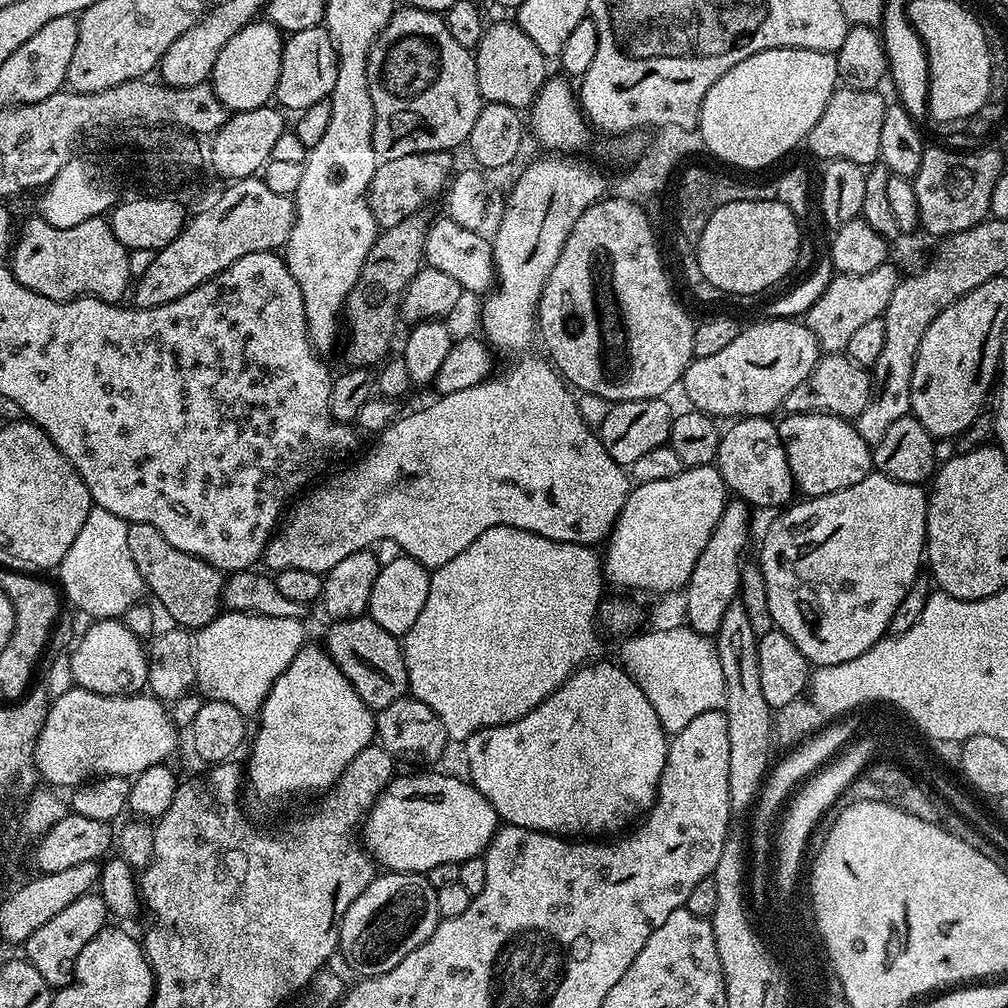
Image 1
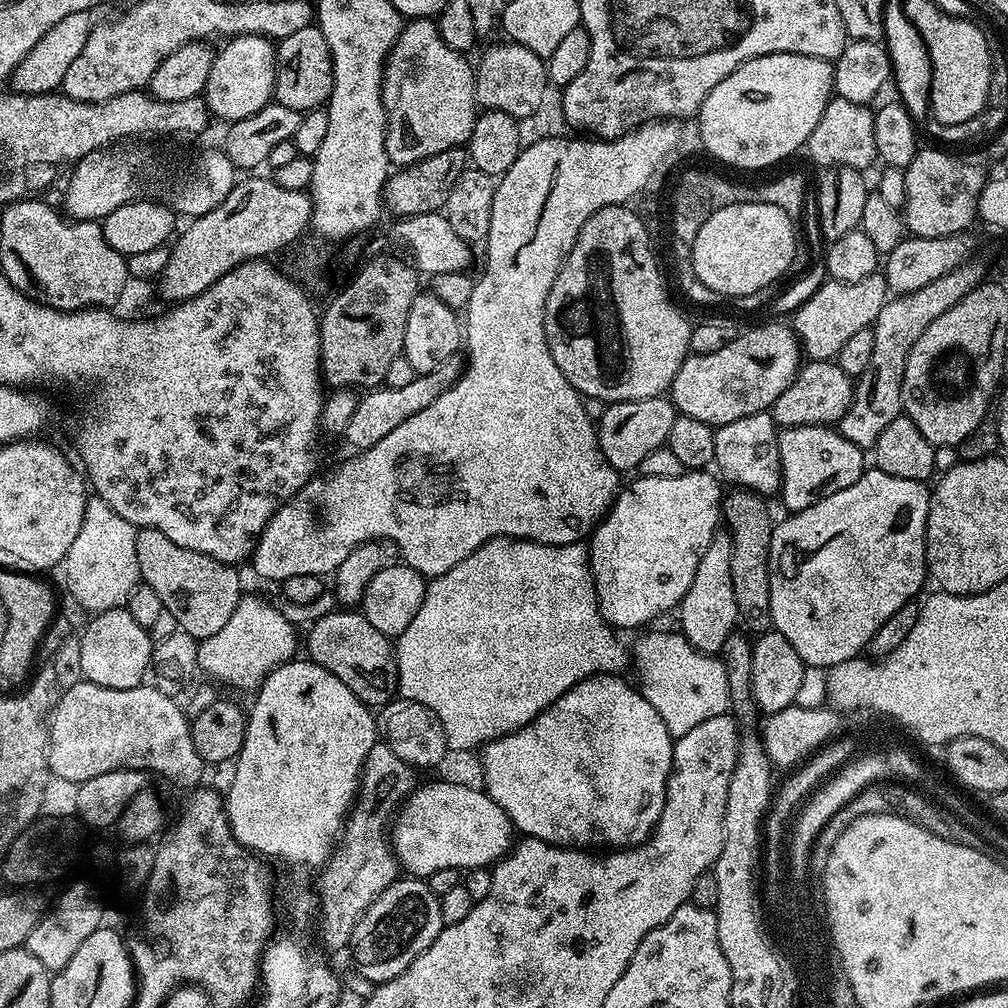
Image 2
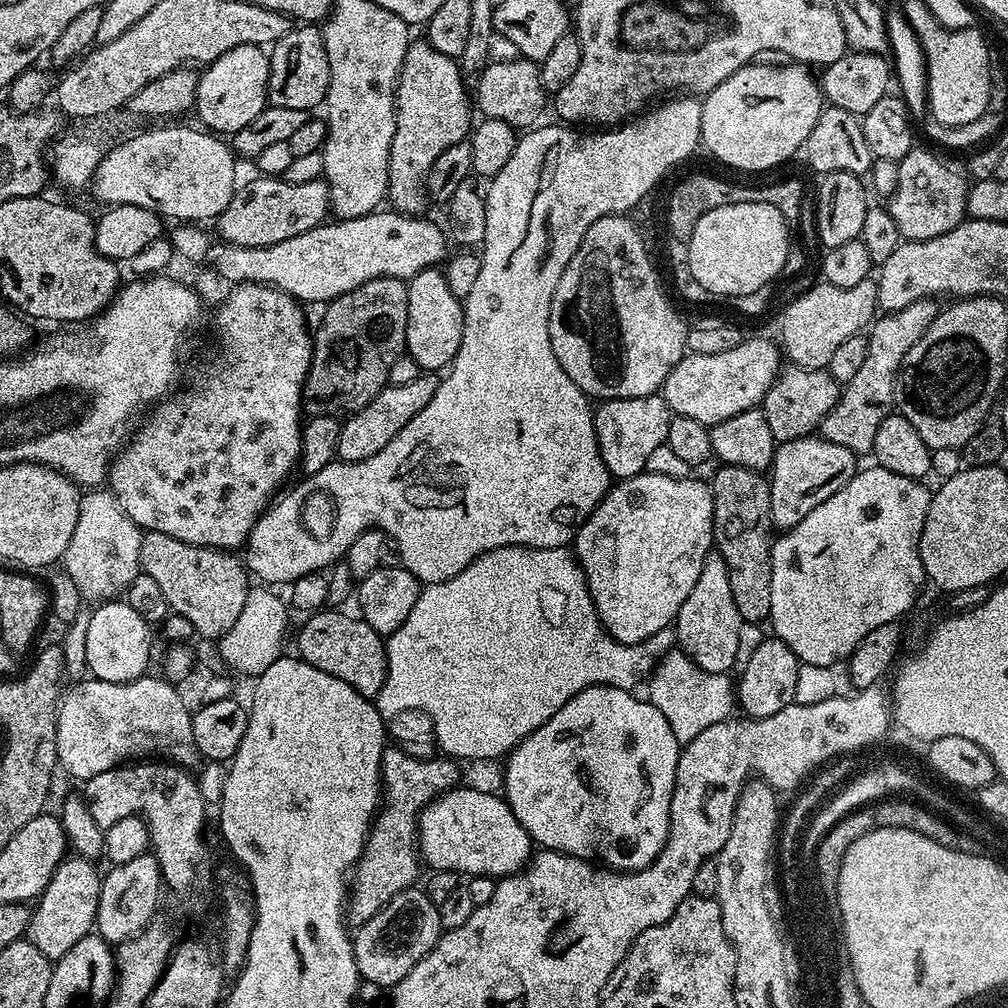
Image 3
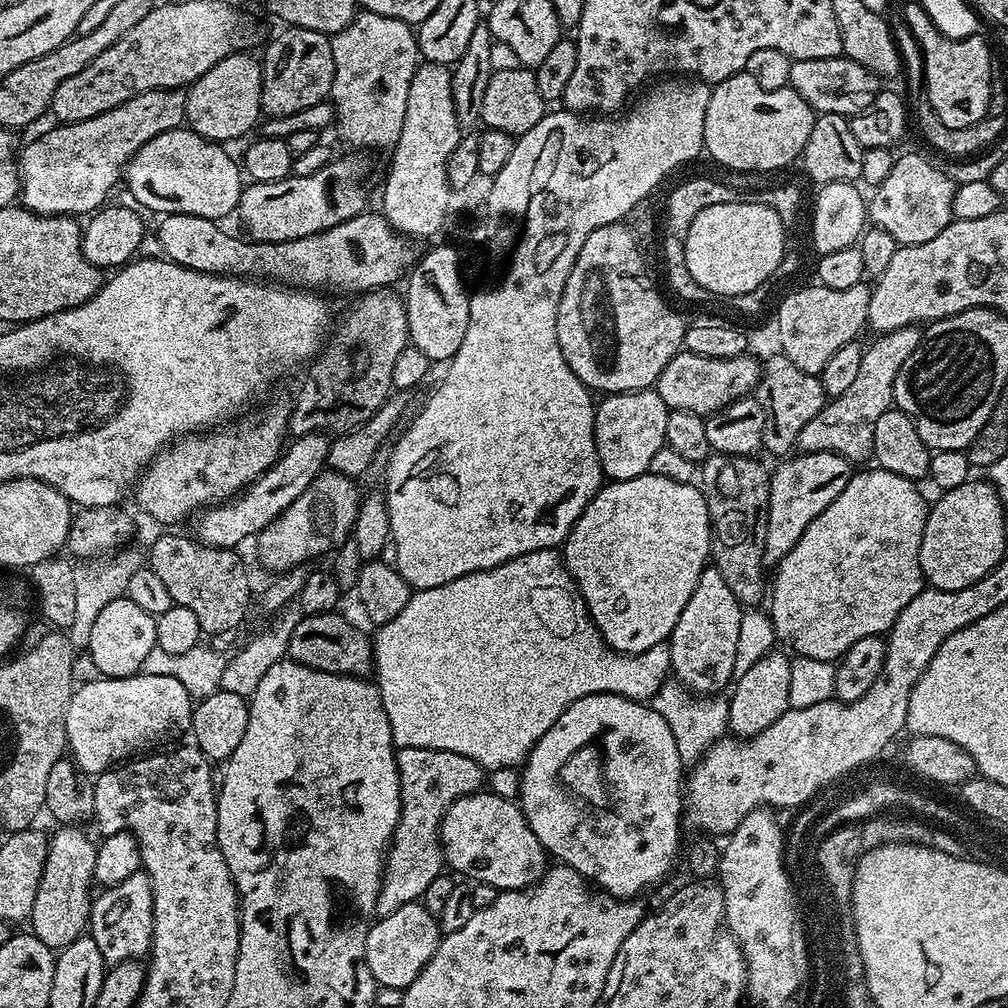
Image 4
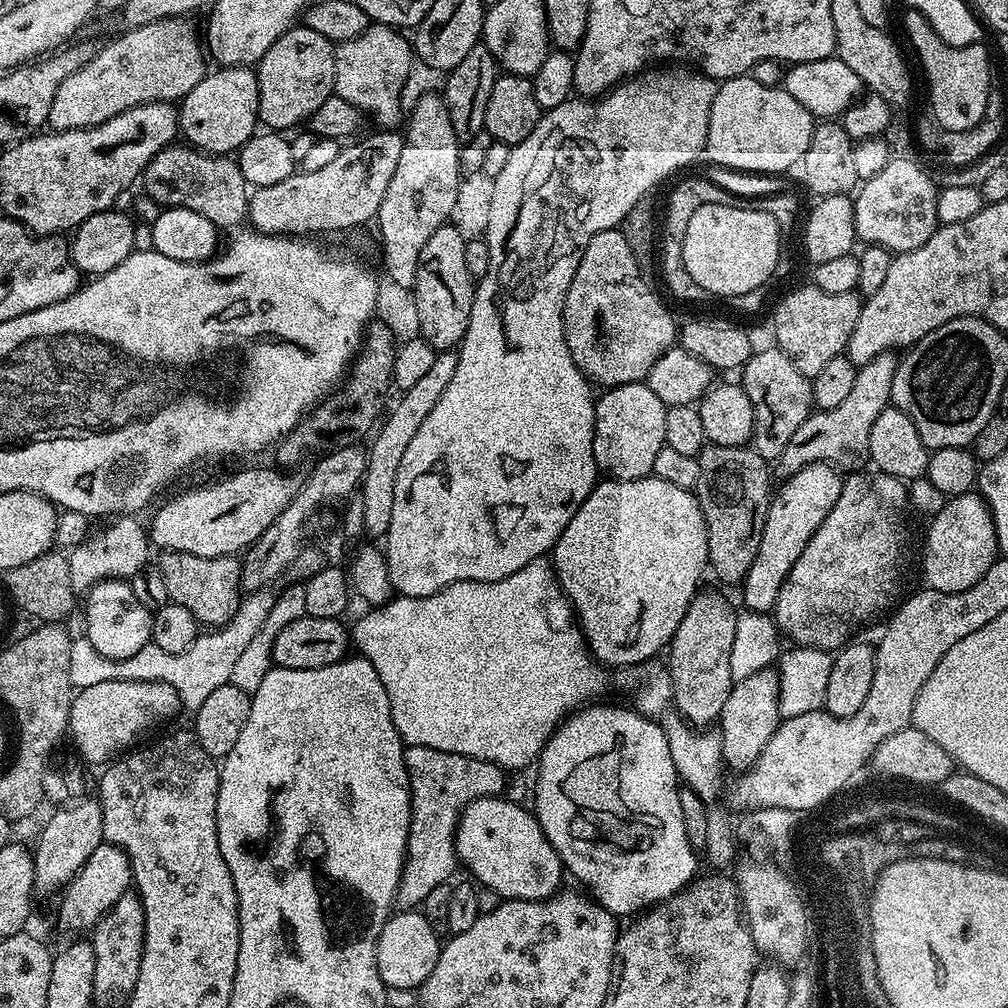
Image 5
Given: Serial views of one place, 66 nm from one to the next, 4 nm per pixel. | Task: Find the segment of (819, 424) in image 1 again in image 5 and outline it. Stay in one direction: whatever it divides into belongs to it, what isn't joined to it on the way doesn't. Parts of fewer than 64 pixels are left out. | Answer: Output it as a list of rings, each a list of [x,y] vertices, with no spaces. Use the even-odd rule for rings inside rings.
[[[811,464],[798,470],[783,481],[784,485],[775,489],[772,501],[768,504],[766,522],[762,530],[762,542],[758,542],[758,554],[746,574],[742,585],[743,607],[749,612],[771,613],[776,607],[776,599],[802,550],[814,538],[818,526],[830,514],[838,494],[842,494],[845,477],[841,469],[831,464]]]

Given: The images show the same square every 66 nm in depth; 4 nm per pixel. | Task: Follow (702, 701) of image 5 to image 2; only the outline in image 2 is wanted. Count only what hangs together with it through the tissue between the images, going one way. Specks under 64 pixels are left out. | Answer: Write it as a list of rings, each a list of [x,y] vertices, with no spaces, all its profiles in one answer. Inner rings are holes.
[[[720,530],[713,536],[710,546],[706,546],[706,554],[702,554],[698,570],[694,570],[694,582],[690,582],[690,590],[686,590],[678,605],[679,631],[699,652],[723,653],[724,643],[737,631],[738,617],[734,602],[736,580],[732,571],[732,537],[727,531]]]

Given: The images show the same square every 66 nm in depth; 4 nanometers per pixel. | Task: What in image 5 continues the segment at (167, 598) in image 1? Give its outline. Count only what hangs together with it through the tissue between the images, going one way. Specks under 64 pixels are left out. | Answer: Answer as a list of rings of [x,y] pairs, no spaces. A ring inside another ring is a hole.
[[[165,551],[161,556],[164,557],[158,561],[158,567],[166,582],[169,601],[186,607],[201,625],[221,626],[227,623],[242,599],[241,561],[236,556],[198,558],[198,554],[185,552]]]

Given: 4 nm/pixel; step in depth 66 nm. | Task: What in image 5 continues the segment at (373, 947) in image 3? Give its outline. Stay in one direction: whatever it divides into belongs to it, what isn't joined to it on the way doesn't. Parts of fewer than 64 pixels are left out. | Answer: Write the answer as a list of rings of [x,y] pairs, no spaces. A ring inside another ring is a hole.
[[[400,910],[388,917],[382,926],[382,934],[376,943],[376,965],[385,989],[390,987],[419,989],[430,978],[434,962],[442,947],[437,929],[420,910]]]

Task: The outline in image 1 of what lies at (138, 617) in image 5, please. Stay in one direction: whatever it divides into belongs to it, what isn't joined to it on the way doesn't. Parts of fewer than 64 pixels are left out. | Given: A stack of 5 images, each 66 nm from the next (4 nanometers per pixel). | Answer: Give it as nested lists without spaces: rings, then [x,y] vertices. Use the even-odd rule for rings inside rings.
[[[97,619],[75,643],[76,649],[70,652],[75,687],[103,696],[130,696],[147,685],[149,653],[141,637],[126,630],[123,619]]]

